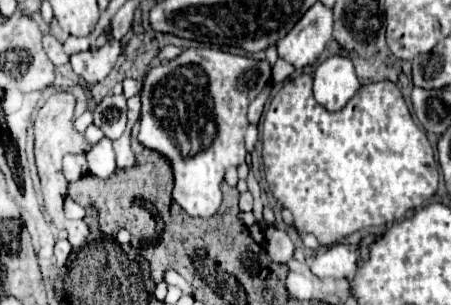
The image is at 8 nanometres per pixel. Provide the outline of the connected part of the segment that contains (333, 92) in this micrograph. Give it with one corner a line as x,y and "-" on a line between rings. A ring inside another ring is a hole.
334,55
316,67
314,97
328,111
340,111
358,89
360,81
348,57

